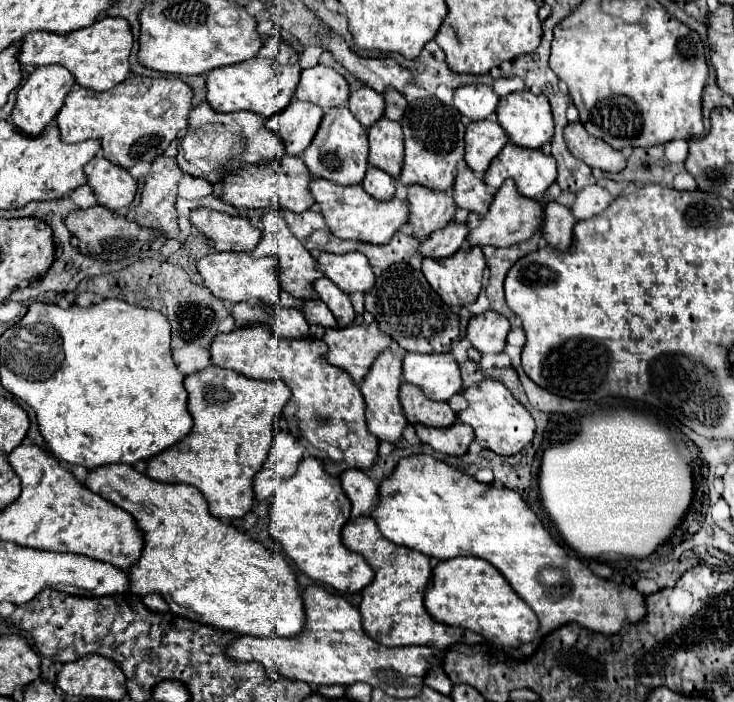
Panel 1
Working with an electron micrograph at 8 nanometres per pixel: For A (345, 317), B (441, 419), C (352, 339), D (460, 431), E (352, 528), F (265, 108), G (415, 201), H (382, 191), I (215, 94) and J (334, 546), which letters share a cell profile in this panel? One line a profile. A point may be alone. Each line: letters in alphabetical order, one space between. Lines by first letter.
A
B
C
D
E
F I
G
H
J

